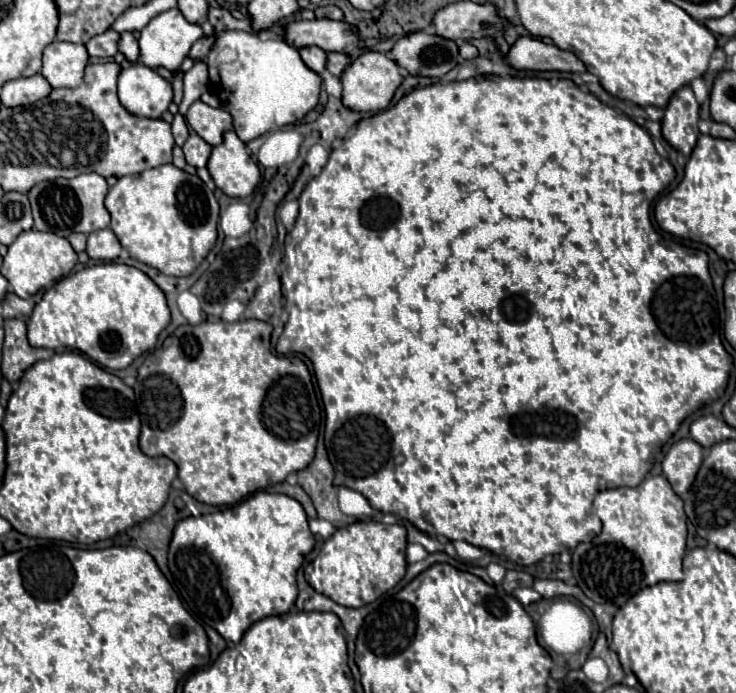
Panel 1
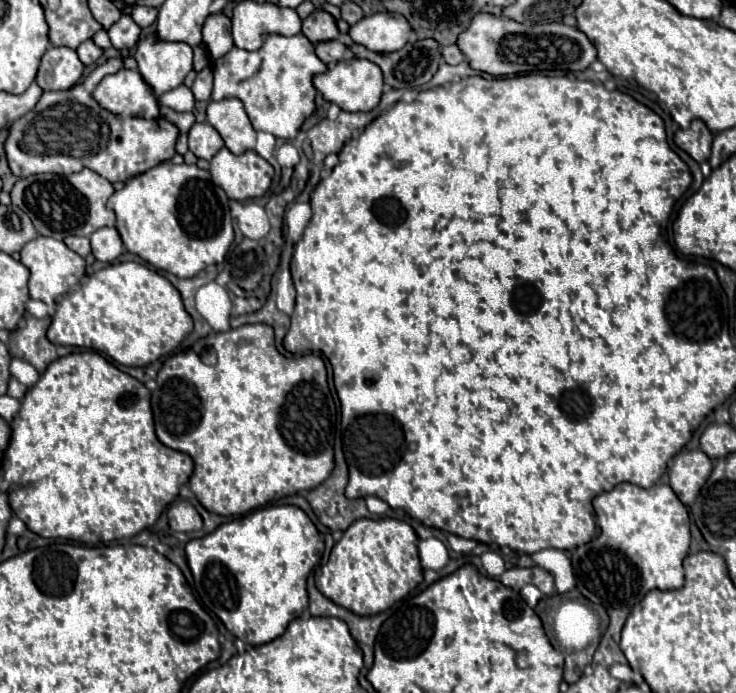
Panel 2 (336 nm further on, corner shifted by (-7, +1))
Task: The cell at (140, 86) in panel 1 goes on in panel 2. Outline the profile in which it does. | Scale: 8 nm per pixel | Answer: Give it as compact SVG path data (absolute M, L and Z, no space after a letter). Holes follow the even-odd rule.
M120 68L104 76L92 92L94 100L116 116L158 118L158 102L138 70Z

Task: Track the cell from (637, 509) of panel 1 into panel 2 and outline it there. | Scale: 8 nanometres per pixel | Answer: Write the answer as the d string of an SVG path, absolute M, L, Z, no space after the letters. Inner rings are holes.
M618 484L592 500L600 536L570 552L576 588L604 608L632 610L650 590L676 590L684 584L682 560L690 546L690 518L686 506L666 484L640 488Z

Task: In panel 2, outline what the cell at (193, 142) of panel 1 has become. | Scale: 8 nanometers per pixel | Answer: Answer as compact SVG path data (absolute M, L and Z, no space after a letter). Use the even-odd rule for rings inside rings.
M196 122L188 132L188 146L198 158L210 160L224 146L224 140L220 138L218 130L208 122Z

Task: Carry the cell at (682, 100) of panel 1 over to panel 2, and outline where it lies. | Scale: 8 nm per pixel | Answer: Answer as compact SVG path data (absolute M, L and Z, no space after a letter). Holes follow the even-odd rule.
M694 120L688 130L678 130L674 134L676 146L688 152L696 162L706 162L710 158L712 138L712 132L702 120Z

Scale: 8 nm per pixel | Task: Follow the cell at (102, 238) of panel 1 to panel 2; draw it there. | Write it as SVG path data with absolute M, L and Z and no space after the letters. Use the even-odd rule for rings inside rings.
M100 228L100 230L96 230L90 236L90 242L92 242L92 254L100 262L114 262L124 250L122 238L120 238L116 228Z

